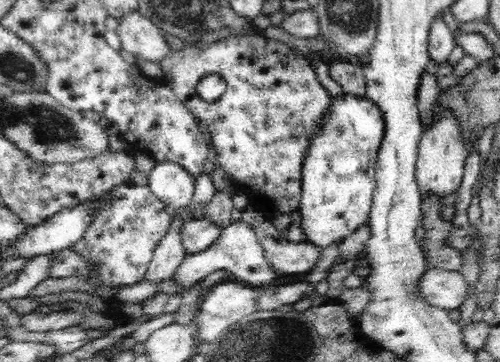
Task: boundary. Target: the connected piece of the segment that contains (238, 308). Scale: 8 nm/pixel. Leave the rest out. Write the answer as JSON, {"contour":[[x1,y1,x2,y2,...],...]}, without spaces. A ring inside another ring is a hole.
{"contour":[[221,282,211,287,206,291,195,318,198,341,217,345,231,328,257,311,257,302,261,294,261,289,250,287,244,282]]}

